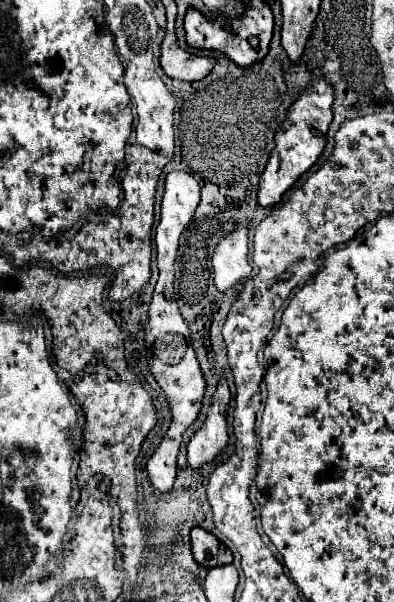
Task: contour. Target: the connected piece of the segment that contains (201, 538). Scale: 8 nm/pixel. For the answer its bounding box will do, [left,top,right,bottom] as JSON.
[190,527,232,569]

